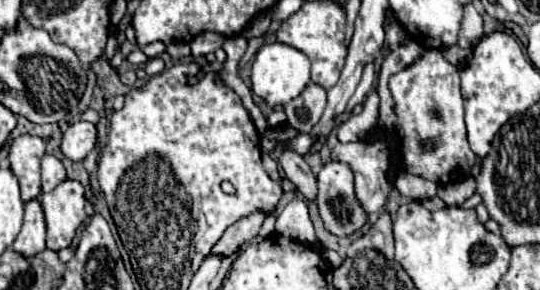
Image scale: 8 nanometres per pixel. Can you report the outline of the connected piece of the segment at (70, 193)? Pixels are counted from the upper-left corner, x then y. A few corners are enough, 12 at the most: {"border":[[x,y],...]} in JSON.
{"border":[[77,180],[41,194],[47,248],[67,248],[95,212]]}

